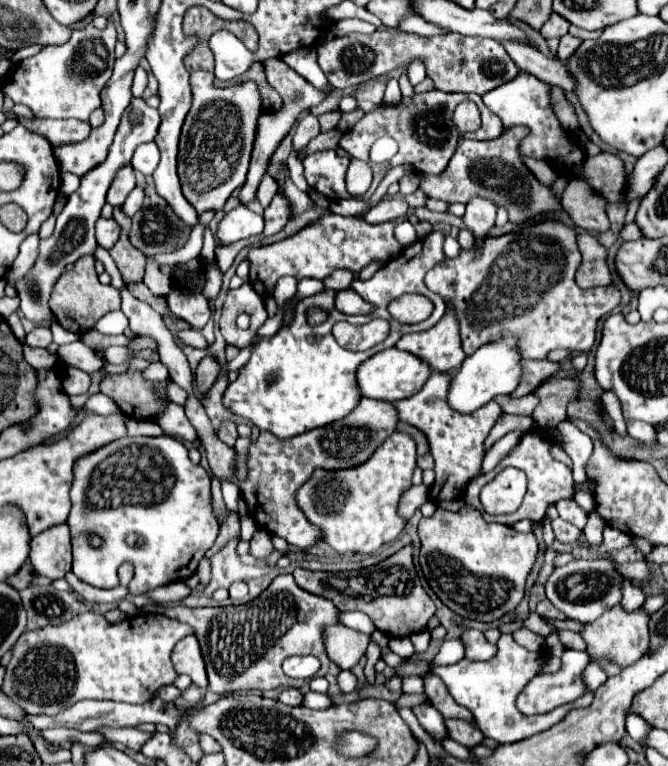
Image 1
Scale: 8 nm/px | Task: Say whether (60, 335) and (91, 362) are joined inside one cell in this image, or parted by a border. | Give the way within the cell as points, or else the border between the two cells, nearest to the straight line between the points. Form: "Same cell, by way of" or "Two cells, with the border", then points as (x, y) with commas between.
Two cells, with the border (58, 347), (60, 345), (68, 345), (77, 340), (80, 340)

